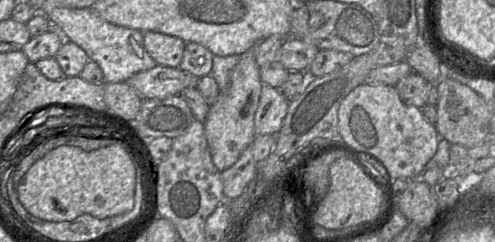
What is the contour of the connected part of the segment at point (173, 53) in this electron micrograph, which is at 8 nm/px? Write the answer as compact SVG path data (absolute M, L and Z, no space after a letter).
M154 31L141 32L146 50L158 65L179 68L186 45L184 40Z

